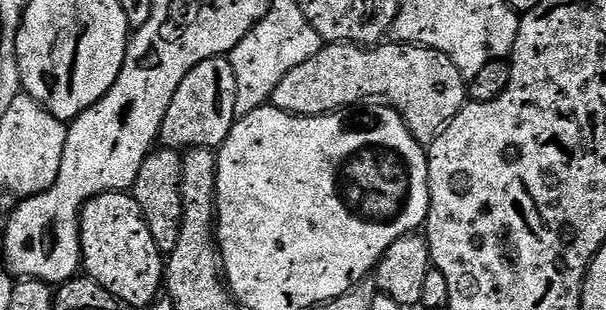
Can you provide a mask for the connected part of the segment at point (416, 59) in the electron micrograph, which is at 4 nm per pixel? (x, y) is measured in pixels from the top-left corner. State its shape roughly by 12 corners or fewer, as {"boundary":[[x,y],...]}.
{"boundary":[[323,44],[269,104],[319,117],[381,99],[418,141],[468,103],[448,55]]}

